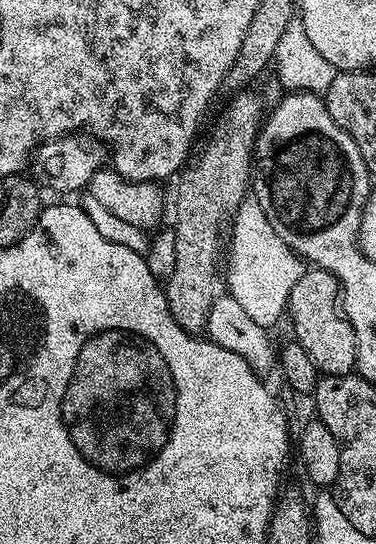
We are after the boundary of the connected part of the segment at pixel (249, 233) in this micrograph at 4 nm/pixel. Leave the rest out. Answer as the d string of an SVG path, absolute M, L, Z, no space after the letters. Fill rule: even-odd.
M246 197L237 206L231 232L231 254L229 268L225 270L225 282L228 293L235 298L259 326L272 329L280 318L286 315L290 290L305 274L307 266L300 257L294 255L269 220L269 216L261 213L253 220L253 203L256 197ZM234 223L234 224L233 224Z

